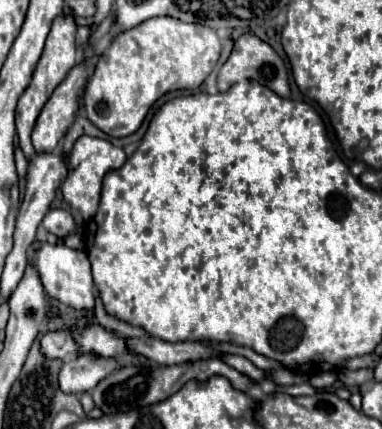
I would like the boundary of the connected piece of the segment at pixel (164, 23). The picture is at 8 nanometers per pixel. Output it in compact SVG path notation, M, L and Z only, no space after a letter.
M158 16L120 32L98 56L84 90L84 108L94 126L108 136L134 134L152 104L172 90L198 88L220 58L220 40L212 28Z

